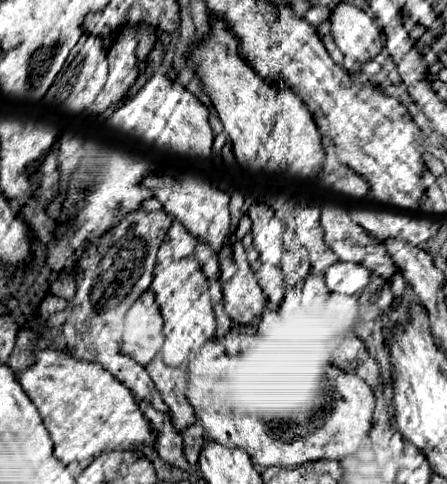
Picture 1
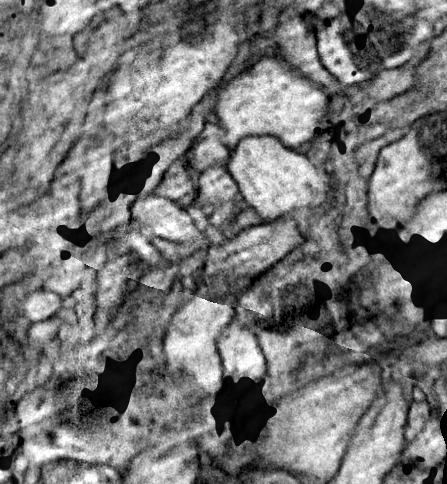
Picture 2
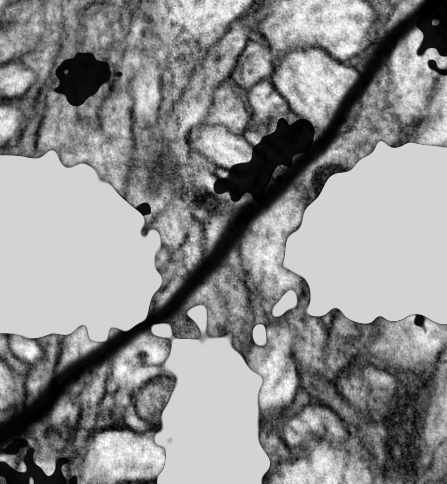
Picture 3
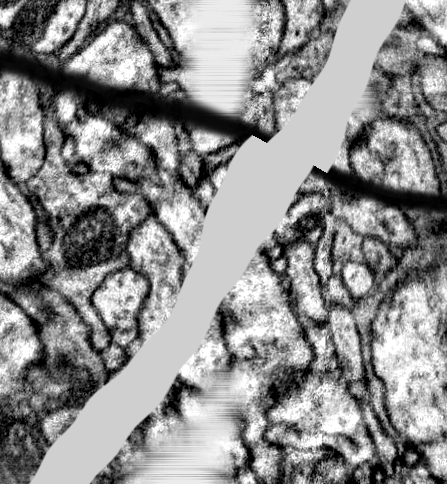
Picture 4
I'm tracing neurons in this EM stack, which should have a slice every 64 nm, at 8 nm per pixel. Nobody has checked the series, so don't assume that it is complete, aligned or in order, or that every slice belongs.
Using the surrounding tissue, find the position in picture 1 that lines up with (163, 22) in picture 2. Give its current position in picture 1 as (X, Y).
(254, 34)

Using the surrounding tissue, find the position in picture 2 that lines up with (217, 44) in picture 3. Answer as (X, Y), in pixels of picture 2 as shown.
(176, 124)

